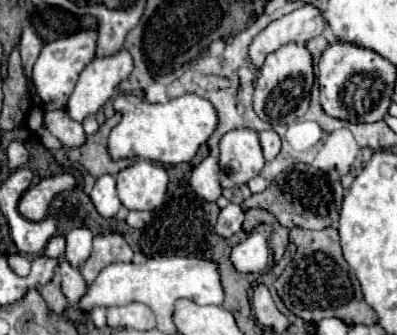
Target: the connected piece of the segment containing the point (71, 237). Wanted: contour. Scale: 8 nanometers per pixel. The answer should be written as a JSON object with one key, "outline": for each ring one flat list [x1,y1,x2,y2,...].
{"outline":[[74,228,66,234,66,260,74,268,80,268,82,262,90,256,92,238,94,234,88,228]]}

